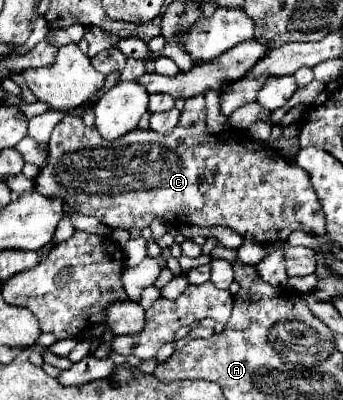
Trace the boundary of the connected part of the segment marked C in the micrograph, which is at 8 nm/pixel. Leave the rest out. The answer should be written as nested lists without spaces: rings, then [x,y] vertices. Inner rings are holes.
[[[194,96],[186,100],[178,126],[172,134],[160,138],[152,144],[124,144],[122,138],[106,142],[100,138],[96,128],[86,128],[80,116],[66,114],[54,128],[50,136],[48,164],[36,178],[36,190],[48,198],[58,198],[64,204],[64,214],[84,214],[96,216],[102,224],[110,228],[144,228],[150,226],[154,218],[162,218],[176,226],[228,226],[238,232],[244,240],[258,244],[274,244],[278,240],[288,240],[294,230],[304,230],[314,236],[326,234],[324,212],[320,210],[320,200],[312,190],[308,174],[278,156],[268,144],[256,144],[246,140],[236,132],[224,132],[218,136],[206,130],[206,104],[204,96]]]

